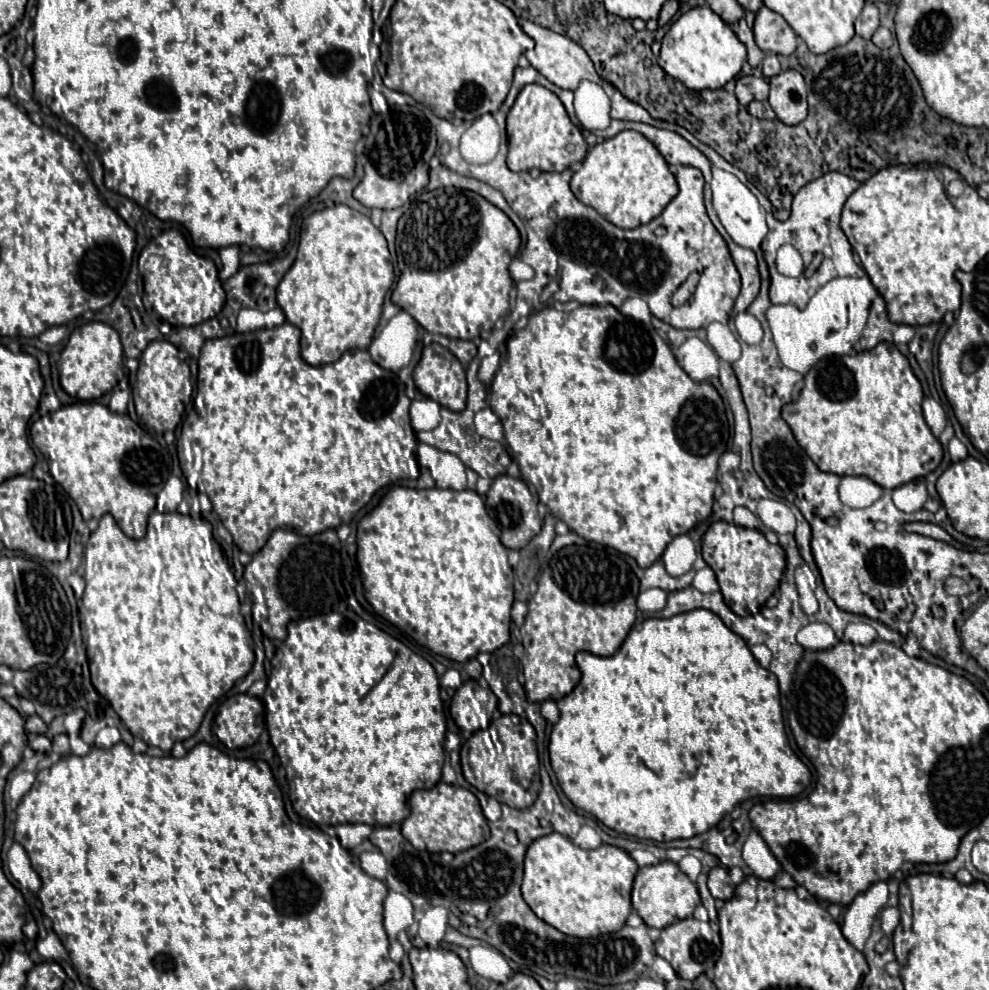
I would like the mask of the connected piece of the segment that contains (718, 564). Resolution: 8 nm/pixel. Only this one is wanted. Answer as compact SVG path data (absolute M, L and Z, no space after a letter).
M726 521L710 525L702 541L702 557L716 573L726 605L740 617L755 615L760 611L760 607L778 589L786 567L786 555L780 545L768 543L758 529L746 529Z

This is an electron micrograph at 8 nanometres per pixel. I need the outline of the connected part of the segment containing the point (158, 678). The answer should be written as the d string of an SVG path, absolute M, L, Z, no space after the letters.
M154 511L148 521L148 535L144 539L130 539L126 537L112 515L104 515L100 519L98 529L90 535L84 551L84 581L86 589L82 595L82 609L80 609L80 624L86 653L89 661L90 673L92 673L92 685L96 691L110 701L112 709L118 713L122 723L130 729L130 733L138 739L142 739L146 745L160 747L162 751L170 751L176 741L190 739L206 713L206 709L214 702L222 698L230 687L246 677L252 669L254 663L254 651L252 651L252 637L246 629L244 617L240 615L240 601L236 595L236 579L234 573L222 553L220 545L215 541L212 534L211 524L203 519L193 519L190 515L180 515L180 513L158 513Z

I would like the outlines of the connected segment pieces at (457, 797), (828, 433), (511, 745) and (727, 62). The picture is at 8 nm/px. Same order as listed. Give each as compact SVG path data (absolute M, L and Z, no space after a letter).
M440 781L432 789L414 791L410 795L410 815L402 823L402 833L419 851L458 853L476 847L480 845L480 841L484 841L484 829L482 829L484 823L486 819L482 807L472 791Z
M878 343L872 351L844 357L828 357L804 375L804 389L798 401L782 409L784 421L794 431L796 441L820 471L836 475L862 475L882 489L896 489L908 481L922 479L942 461L942 445L932 435L922 415L922 385L912 373L908 359L892 343Z
M503 714L491 721L488 731L476 731L460 747L464 779L478 791L498 799L500 803L506 803L516 809L530 807L538 795L538 787L534 783L538 775L534 727L518 715Z
M694 7L672 23L662 39L658 65L692 91L720 89L732 81L746 61L746 47L734 31L708 7Z

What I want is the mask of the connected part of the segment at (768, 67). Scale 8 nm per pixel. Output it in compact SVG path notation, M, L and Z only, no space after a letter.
M766 55L764 61L762 61L762 73L766 79L778 75L782 71L782 65L780 65L780 59L776 55Z

